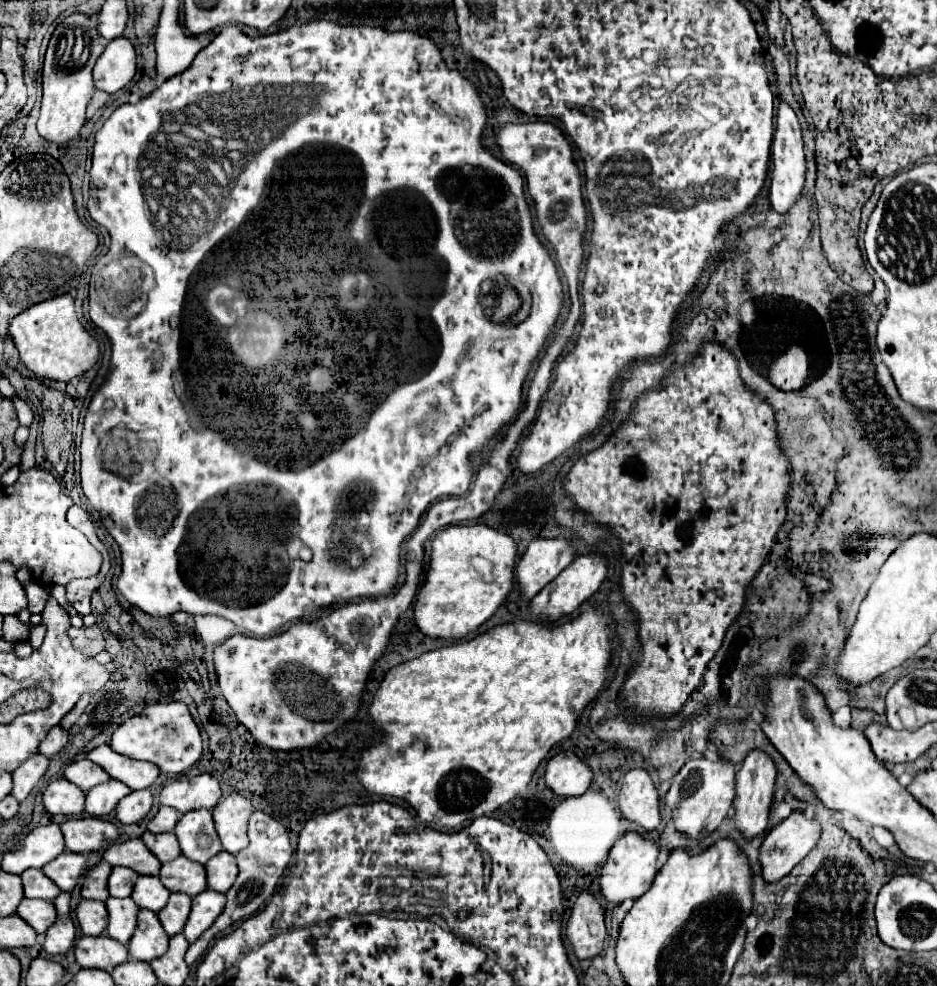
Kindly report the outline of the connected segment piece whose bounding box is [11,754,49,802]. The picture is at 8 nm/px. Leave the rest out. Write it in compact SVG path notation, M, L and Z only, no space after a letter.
M35 754L33 758L27 758L15 772L13 772L13 790L11 794L17 798L17 802L23 802L29 792L35 788L35 784L41 780L49 766L49 760L43 754Z

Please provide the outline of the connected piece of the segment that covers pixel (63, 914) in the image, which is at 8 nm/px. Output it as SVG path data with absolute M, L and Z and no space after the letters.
M61 892L53 900L53 904L57 910L57 920L45 932L45 940L43 940L43 950L51 956L65 954L73 946L73 940L75 940L75 926L71 922L71 914L69 914L69 894Z

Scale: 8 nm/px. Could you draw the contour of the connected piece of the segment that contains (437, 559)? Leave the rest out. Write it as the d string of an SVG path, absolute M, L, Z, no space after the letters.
M485 524L451 526L431 540L429 566L419 586L413 614L419 632L429 638L461 640L477 630L503 604L513 586L515 540Z

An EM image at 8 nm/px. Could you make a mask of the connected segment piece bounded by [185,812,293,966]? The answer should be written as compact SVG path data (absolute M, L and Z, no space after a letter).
M253 812L251 818L249 818L247 836L249 836L249 846L245 850L241 850L241 852L235 854L237 866L239 866L239 876L237 876L235 884L229 888L229 892L225 894L227 896L225 910L217 916L217 920L213 922L213 926L209 930L205 930L193 944L189 944L189 950L185 954L185 962L189 966L193 966L203 956L203 952L209 946L209 942L217 934L221 934L225 928L233 926L235 922L239 922L239 920L255 914L257 910L261 910L269 902L269 898L273 896L275 886L277 886L283 870L287 868L287 864L291 860L293 852L291 852L287 830L285 830L285 826L281 822L277 822L269 814L265 814L265 812Z

